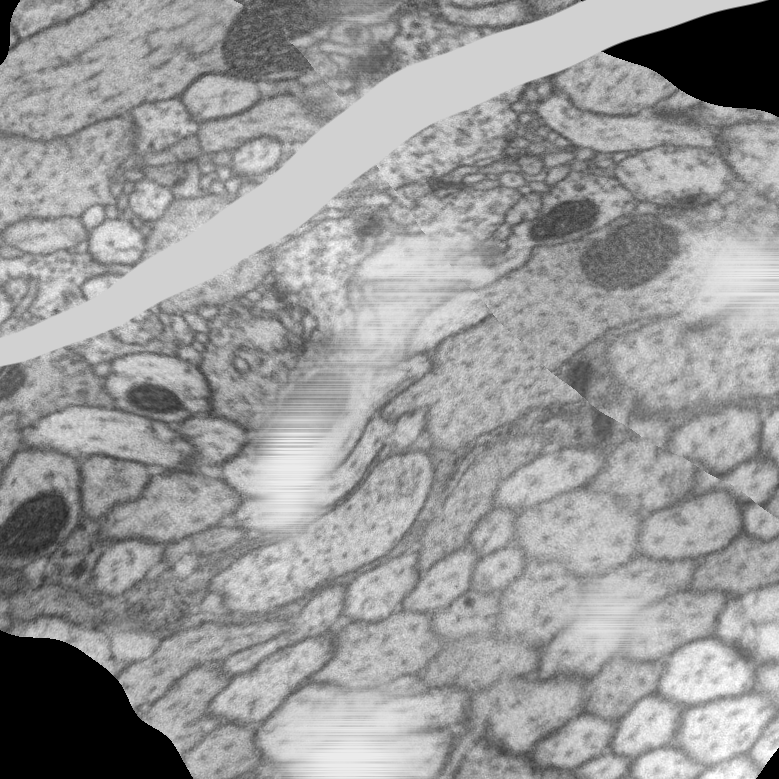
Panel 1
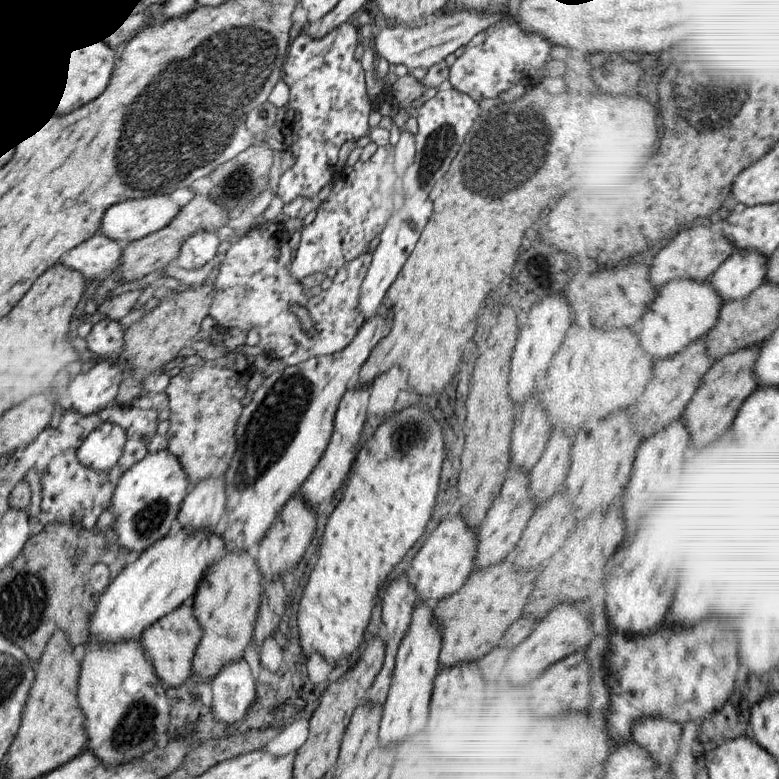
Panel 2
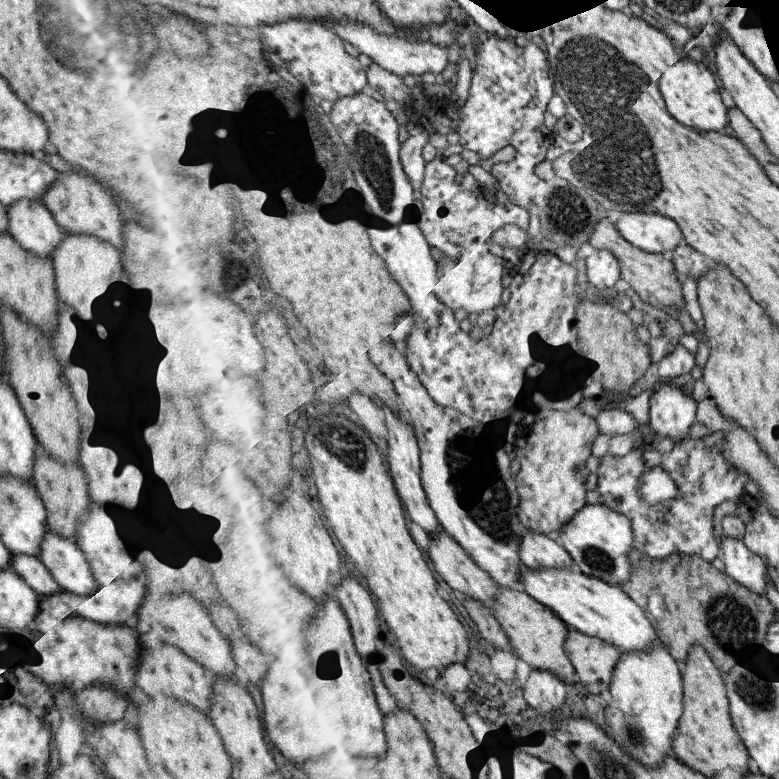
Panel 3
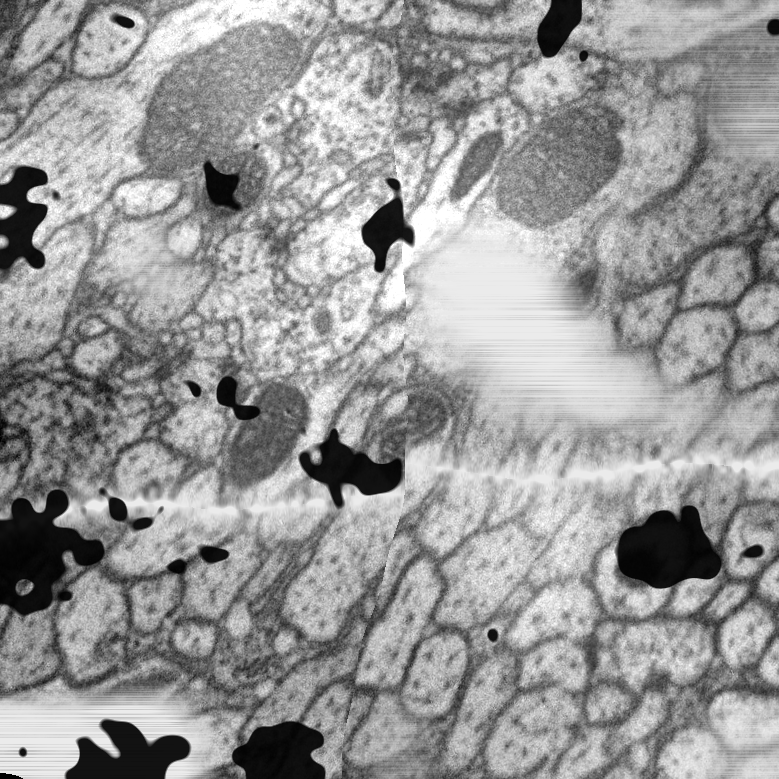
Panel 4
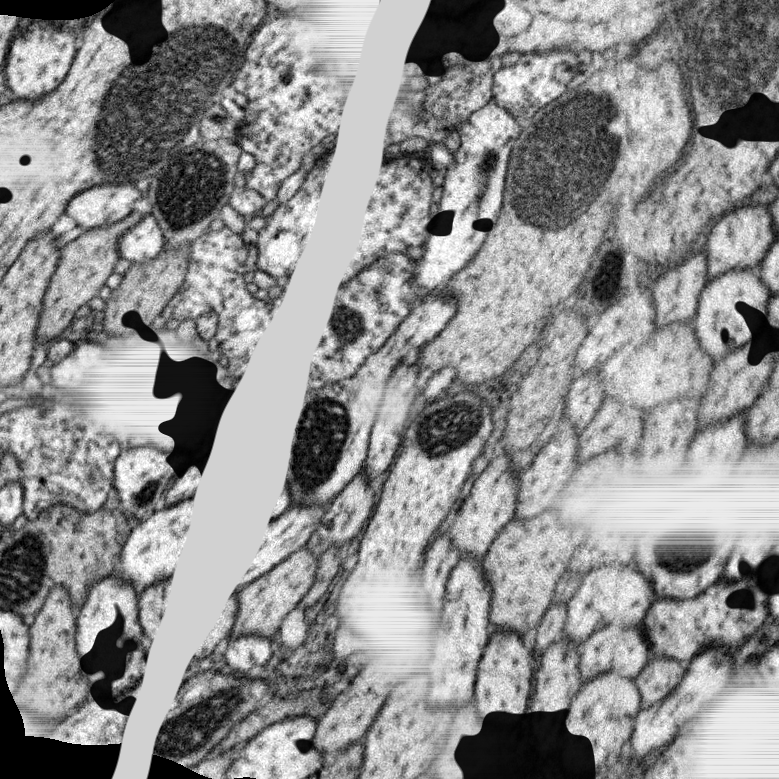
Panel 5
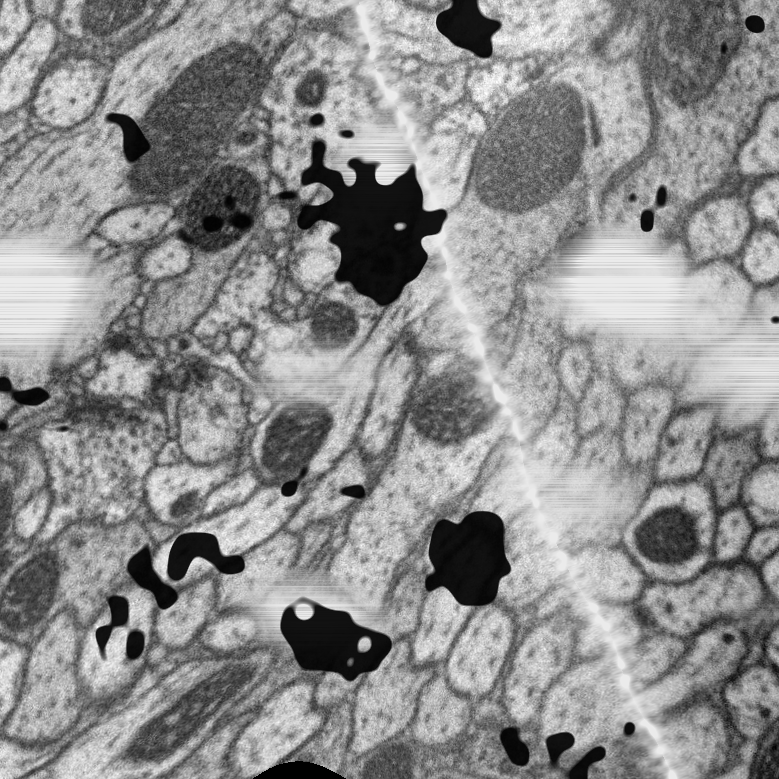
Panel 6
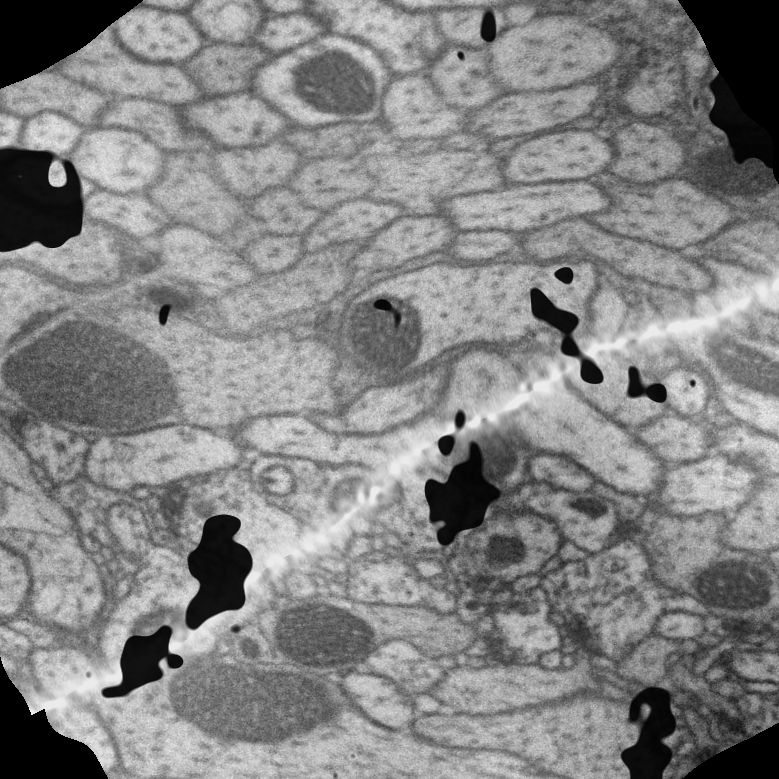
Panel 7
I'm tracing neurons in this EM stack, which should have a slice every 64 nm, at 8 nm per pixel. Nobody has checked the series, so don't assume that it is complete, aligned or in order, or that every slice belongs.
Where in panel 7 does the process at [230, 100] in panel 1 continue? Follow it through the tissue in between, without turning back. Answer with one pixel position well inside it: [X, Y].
[382, 699]

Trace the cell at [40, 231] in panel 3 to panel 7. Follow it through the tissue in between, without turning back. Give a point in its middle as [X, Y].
[48, 131]

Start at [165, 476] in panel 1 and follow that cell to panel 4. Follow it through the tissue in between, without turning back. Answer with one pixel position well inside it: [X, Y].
[210, 583]

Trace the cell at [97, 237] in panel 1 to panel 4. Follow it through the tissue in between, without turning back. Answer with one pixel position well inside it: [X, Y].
[89, 358]

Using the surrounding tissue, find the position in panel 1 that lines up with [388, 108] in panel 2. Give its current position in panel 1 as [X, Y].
[529, 162]

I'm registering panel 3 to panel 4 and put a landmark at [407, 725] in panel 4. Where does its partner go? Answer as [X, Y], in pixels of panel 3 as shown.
[312, 758]

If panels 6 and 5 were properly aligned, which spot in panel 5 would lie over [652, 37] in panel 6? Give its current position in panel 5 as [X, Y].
[698, 37]

